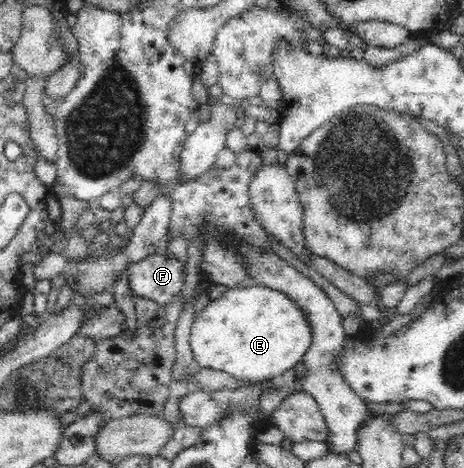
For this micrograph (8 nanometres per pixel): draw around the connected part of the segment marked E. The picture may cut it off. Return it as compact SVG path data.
M249 284L227 289L193 318L190 348L197 366L227 372L239 380L266 381L280 379L289 368L301 362L312 342L312 331L303 310L283 292Z

